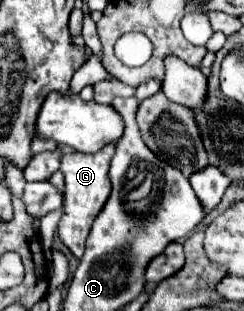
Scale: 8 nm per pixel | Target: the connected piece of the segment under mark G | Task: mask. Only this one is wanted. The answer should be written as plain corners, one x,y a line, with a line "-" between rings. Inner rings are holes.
107,144
97,154
73,152
73,154
63,154
61,158
61,172
65,176
65,202
63,202
63,216
59,222
59,238
77,260
81,260
85,252
85,240
91,232
93,220
97,218
97,214
101,212
103,204
111,194
111,180
107,172
109,172
109,162
113,158
113,152
115,146

